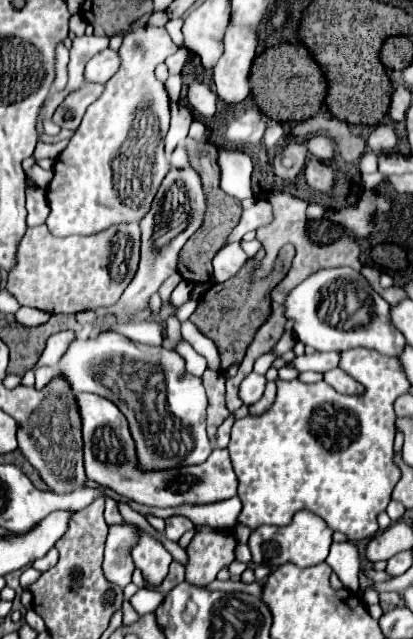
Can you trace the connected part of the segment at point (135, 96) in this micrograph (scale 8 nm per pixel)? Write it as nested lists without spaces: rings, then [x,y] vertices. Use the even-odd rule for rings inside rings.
[[[149,24],[147,26],[133,26],[131,32],[125,34],[123,44],[119,48],[119,56],[121,56],[119,72],[105,84],[105,92],[101,94],[101,98],[95,100],[87,108],[87,112],[85,112],[85,116],[81,120],[81,126],[77,128],[75,136],[69,140],[69,146],[57,156],[57,160],[53,164],[55,176],[49,182],[49,186],[47,186],[47,200],[49,200],[49,208],[51,208],[49,218],[47,218],[47,228],[49,228],[49,232],[53,236],[73,236],[73,234],[93,236],[93,234],[99,234],[99,232],[115,226],[115,224],[141,222],[141,218],[151,210],[151,202],[153,202],[153,198],[157,194],[157,188],[161,186],[161,182],[163,182],[163,178],[165,178],[165,174],[169,172],[169,166],[171,166],[167,156],[165,156],[165,146],[163,146],[163,140],[165,140],[165,134],[167,134],[167,128],[169,128],[169,92],[167,92],[167,86],[155,78],[155,68],[157,68],[159,62],[165,62],[167,56],[175,54],[175,52],[177,52],[177,44],[171,40],[171,36],[169,36],[169,32],[165,28],[157,28],[157,26],[149,26]]]

